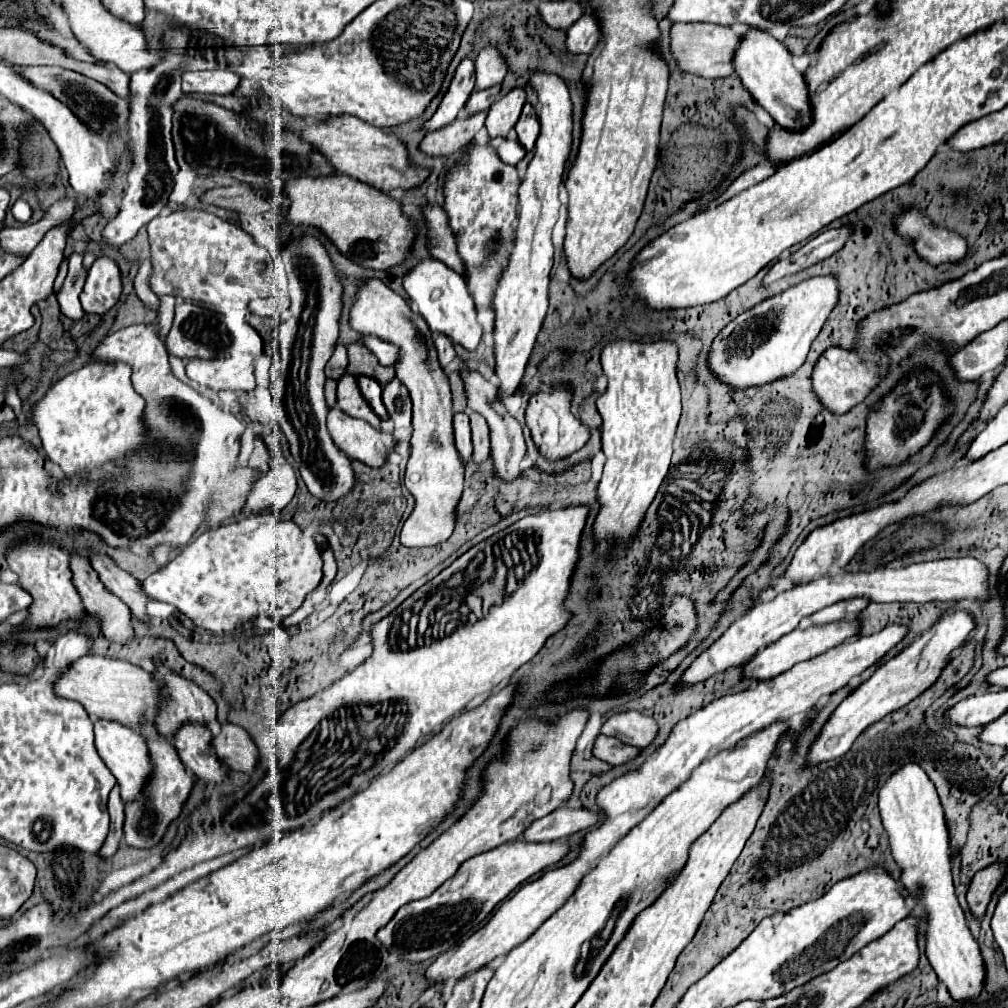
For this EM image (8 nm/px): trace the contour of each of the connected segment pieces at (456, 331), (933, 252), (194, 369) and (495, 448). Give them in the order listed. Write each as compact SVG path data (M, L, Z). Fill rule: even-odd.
M425 257L403 275L403 287L409 299L413 301L413 305L417 307L417 311L429 323L431 331L451 335L451 339L455 343L461 343L465 349L475 349L479 345L483 329L477 323L477 311L467 291L467 283L463 275L449 269L443 261L435 257Z
M915 207L905 211L905 215L897 215L895 221L903 235L915 239L915 251L933 265L943 261L957 261L967 251L967 243L959 235L947 229L937 229Z
M219 357L219 359L189 359L187 361L187 377L209 389L239 389L253 391L255 375L253 375L253 357Z
M459 365L461 369L461 377L465 381L465 389L467 389L467 407L473 409L475 413L483 415L489 431L491 431L491 459L493 459L493 477L499 483L513 483L521 471L519 471L519 463L525 457L525 441L523 441L523 431L521 425L517 423L515 417L511 417L503 405L503 401L499 399L499 381L493 377L491 381L483 379L479 373L471 373L467 371L463 365Z

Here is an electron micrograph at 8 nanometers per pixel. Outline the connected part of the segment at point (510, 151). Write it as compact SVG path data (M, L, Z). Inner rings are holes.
M505 139L499 147L497 147L499 157L509 163L509 165L517 165L523 157L525 157L525 147L521 147L521 143L517 139Z

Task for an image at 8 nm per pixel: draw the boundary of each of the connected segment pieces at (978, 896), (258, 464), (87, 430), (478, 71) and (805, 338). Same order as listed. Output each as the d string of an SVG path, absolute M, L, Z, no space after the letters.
M1007 861L989 865L987 869L975 873L975 877L971 879L971 885L967 889L967 903L969 903L973 917L985 915L985 907L991 899L991 893L995 891L995 887L999 885L999 881L1005 873L1005 865L1007 865Z
M255 439L255 451L253 451L251 459L249 459L249 465L255 467L255 469L259 469L259 471L263 471L263 473L267 473L267 469L269 469L267 461L269 461L269 457L267 457L267 451L265 451L263 441L261 439Z
M85 365L57 381L49 393L31 409L31 423L37 425L47 457L57 463L67 477L87 473L95 465L113 461L121 465L125 457L145 443L141 411L145 401L135 395L131 371L123 365Z
M485 47L475 57L475 89L489 89L499 85L505 77L505 63L501 63L501 55L491 47Z
M831 273L811 277L775 297L763 299L719 331L707 355L709 371L731 391L761 387L793 375L805 363L813 339L823 329L837 301L839 281Z

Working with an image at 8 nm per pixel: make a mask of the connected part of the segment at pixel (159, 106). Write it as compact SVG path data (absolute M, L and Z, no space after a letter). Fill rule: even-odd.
M161 43L157 49L163 53L165 63L155 67L155 71L137 71L131 75L129 83L129 171L127 171L127 193L121 201L121 211L103 229L103 241L111 247L119 247L131 241L137 231L147 225L153 217L161 213L167 205L167 197L173 191L175 175L179 165L175 161L175 149L171 141L171 117L173 103L183 97L181 91L181 71L189 69L219 69L219 63L209 63L209 59L185 59L185 55L169 55L163 51Z

